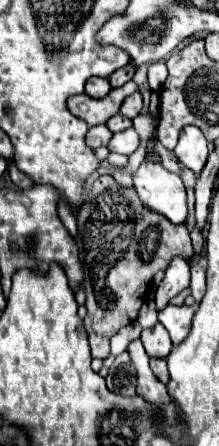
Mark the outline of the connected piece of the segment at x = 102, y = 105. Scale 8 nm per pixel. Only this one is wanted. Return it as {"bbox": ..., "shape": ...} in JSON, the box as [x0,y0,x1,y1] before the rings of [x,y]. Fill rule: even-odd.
{"bbox":[68,82,138,126],"shape":[[[128,82],[116,90],[110,90],[110,94],[104,98],[90,98],[88,94],[76,94],[68,98],[68,108],[74,116],[82,118],[90,126],[106,124],[108,118],[118,114],[124,98],[136,92],[136,88],[138,86],[134,82]]]}

